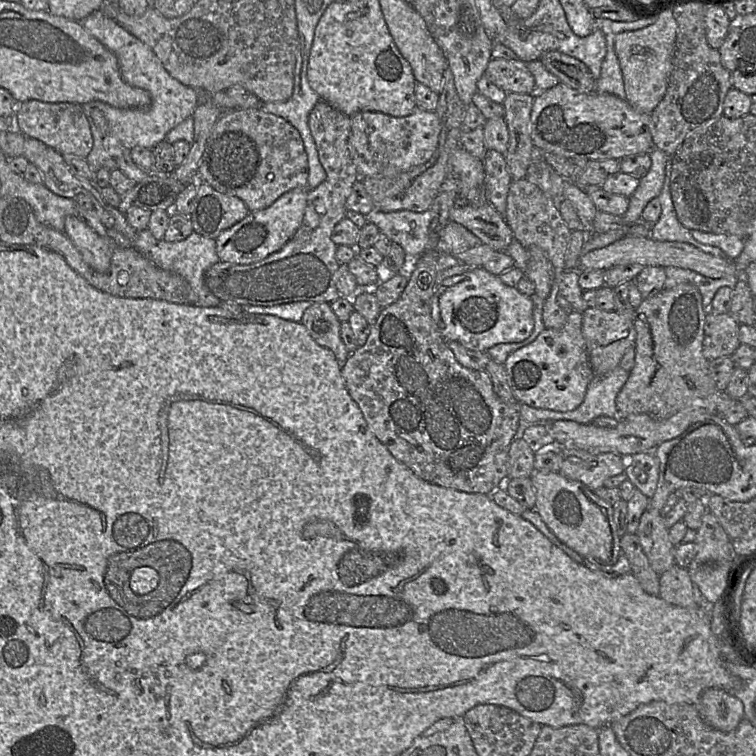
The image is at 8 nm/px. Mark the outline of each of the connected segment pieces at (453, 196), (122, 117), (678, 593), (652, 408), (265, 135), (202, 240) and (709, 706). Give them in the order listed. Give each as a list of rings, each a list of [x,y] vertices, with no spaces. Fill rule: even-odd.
[[[447,174],[447,177],[443,181],[443,183],[440,186],[440,189],[438,191],[438,194],[435,198],[435,201],[431,207],[431,210],[434,212],[434,219],[432,220],[429,228],[429,243],[428,243],[428,250],[426,250],[417,260],[414,261],[409,261],[408,262],[408,269],[407,272],[405,272],[408,275],[408,283],[407,286],[405,287],[403,293],[399,297],[399,299],[394,302],[393,304],[384,307],[381,309],[380,314],[376,320],[376,322],[370,326],[370,332],[369,336],[367,338],[366,343],[358,347],[355,352],[351,353],[346,360],[346,362],[343,363],[342,365],[342,377],[345,382],[346,388],[352,397],[352,399],[356,402],[358,405],[359,409],[361,410],[363,417],[367,423],[368,428],[371,430],[371,432],[376,436],[376,438],[388,449],[388,451],[401,463],[403,463],[405,466],[407,466],[416,476],[419,478],[432,483],[432,484],[437,484],[439,486],[447,487],[447,488],[452,488],[455,490],[463,491],[463,492],[468,492],[468,493],[482,493],[486,495],[491,495],[496,489],[501,488],[504,484],[504,482],[508,479],[508,456],[509,456],[509,450],[510,450],[510,445],[512,441],[515,439],[515,435],[517,433],[518,427],[519,427],[519,422],[520,422],[520,405],[521,404],[506,404],[494,391],[492,380],[489,376],[489,374],[485,370],[472,370],[469,369],[462,364],[458,362],[456,359],[453,351],[448,345],[448,341],[440,334],[438,331],[433,319],[432,319],[432,298],[435,293],[435,290],[438,285],[438,270],[437,270],[437,265],[440,257],[442,256],[443,253],[441,253],[439,250],[437,250],[437,245],[439,243],[439,240],[441,238],[441,233],[444,227],[450,222],[450,211],[451,209],[458,205],[458,204],[466,204],[465,202],[460,202],[459,196],[458,196],[458,190],[459,190],[459,180],[455,175],[450,175]]]
[[[102,11],[93,12],[81,23],[92,36],[114,53],[123,80],[130,86],[148,91],[152,99],[147,109],[121,109],[101,101],[91,101],[82,105],[93,137],[93,148],[86,158],[90,169],[96,173],[102,168],[105,160],[116,159],[125,148],[141,146],[152,149],[163,140],[170,144],[186,141],[192,145],[194,111],[201,101],[210,100],[212,94],[204,90],[195,90],[174,79],[148,45]]]
[[[674,564],[660,575],[659,596],[667,603],[683,608],[699,608],[696,603],[689,570]]]
[[[681,283],[645,298],[634,310],[635,360],[628,379],[616,397],[620,417],[631,414],[672,416],[686,407],[704,407],[710,414],[737,425],[749,414],[740,400],[717,388],[703,355],[706,312],[696,286]]]
[[[260,107],[225,111],[210,133],[197,180],[241,199],[254,212],[271,206],[290,190],[306,189],[307,155],[298,131],[283,118]]]
[[[108,229],[108,237],[113,240],[116,247],[133,248],[146,256],[157,267],[174,272],[182,276],[189,285],[190,304],[202,307],[217,307],[221,300],[207,287],[204,281],[205,272],[214,264],[221,261],[216,252],[216,240],[205,237],[193,231],[187,238],[177,242],[157,240],[148,229],[137,232],[135,240],[129,240],[121,233]]]
[[[719,688],[706,689],[694,705],[705,724],[722,732],[733,731],[744,718],[742,701]]]

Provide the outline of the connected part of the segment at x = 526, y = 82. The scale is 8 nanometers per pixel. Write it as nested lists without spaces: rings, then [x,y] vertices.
[[[492,58],[484,75],[506,93],[531,94],[535,89],[535,79],[526,62],[516,59]]]

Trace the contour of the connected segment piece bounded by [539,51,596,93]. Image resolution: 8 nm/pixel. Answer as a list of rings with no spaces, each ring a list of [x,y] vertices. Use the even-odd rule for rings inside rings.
[[[557,51],[546,52],[539,60],[560,82],[569,87],[584,93],[595,91],[596,80],[580,60]]]

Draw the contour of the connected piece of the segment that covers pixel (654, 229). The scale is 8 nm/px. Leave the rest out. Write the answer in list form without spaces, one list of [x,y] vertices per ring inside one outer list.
[[[671,174],[665,175],[662,191],[659,195],[661,215],[657,222],[650,226],[650,236],[657,241],[689,243],[702,252],[708,253],[714,257],[727,258],[721,249],[702,244],[695,240],[691,231],[679,222],[670,194],[670,175]]]

